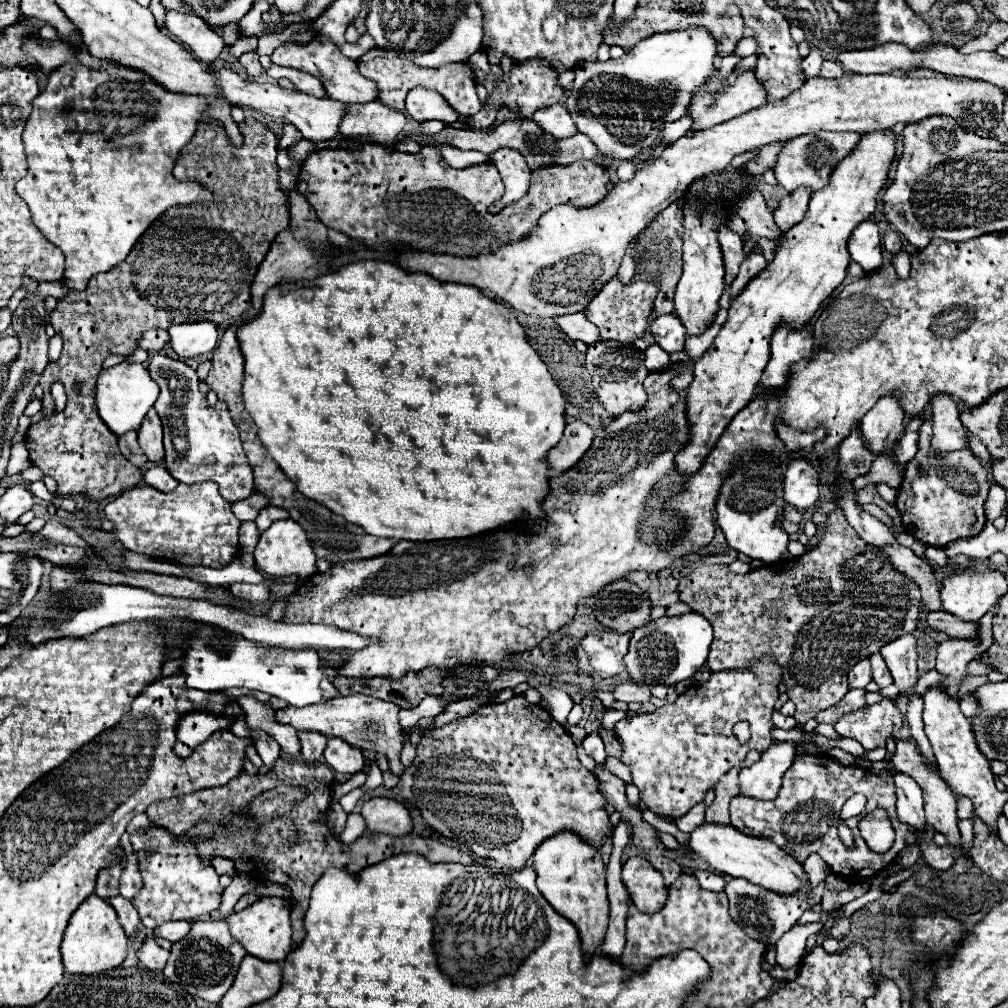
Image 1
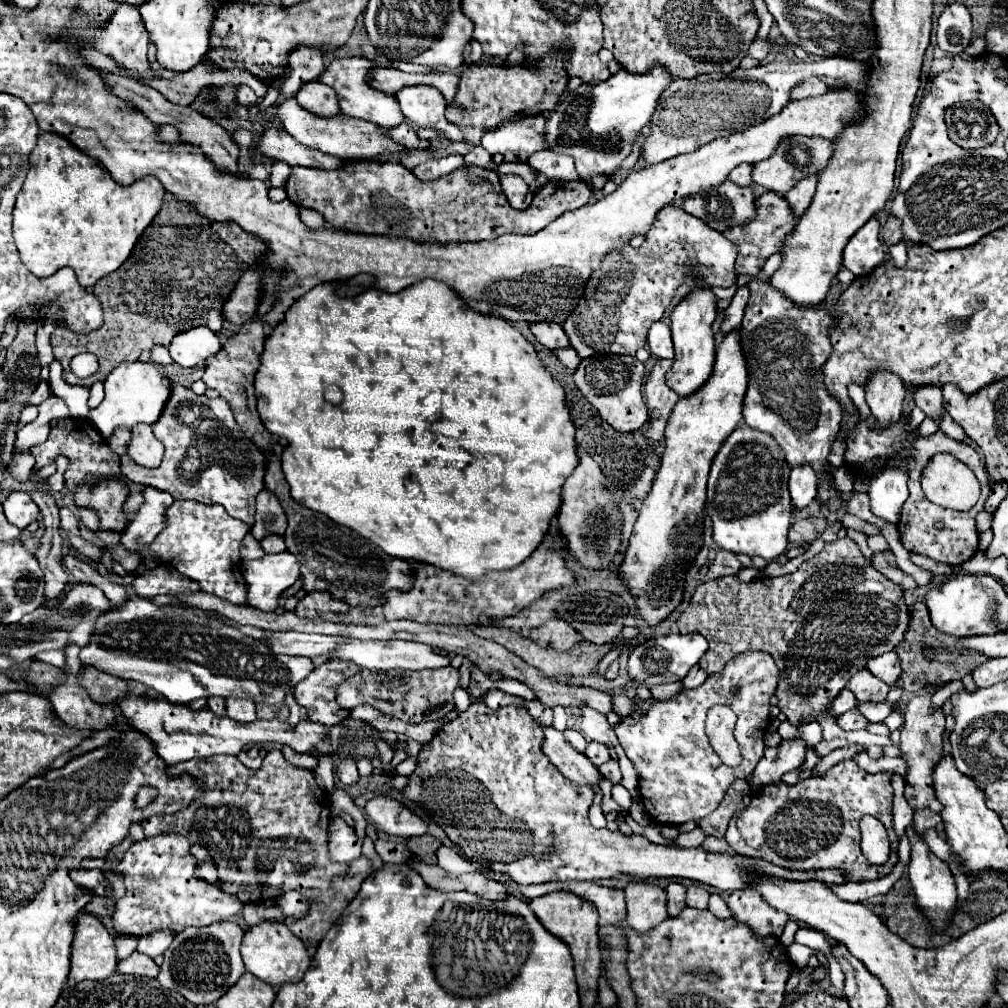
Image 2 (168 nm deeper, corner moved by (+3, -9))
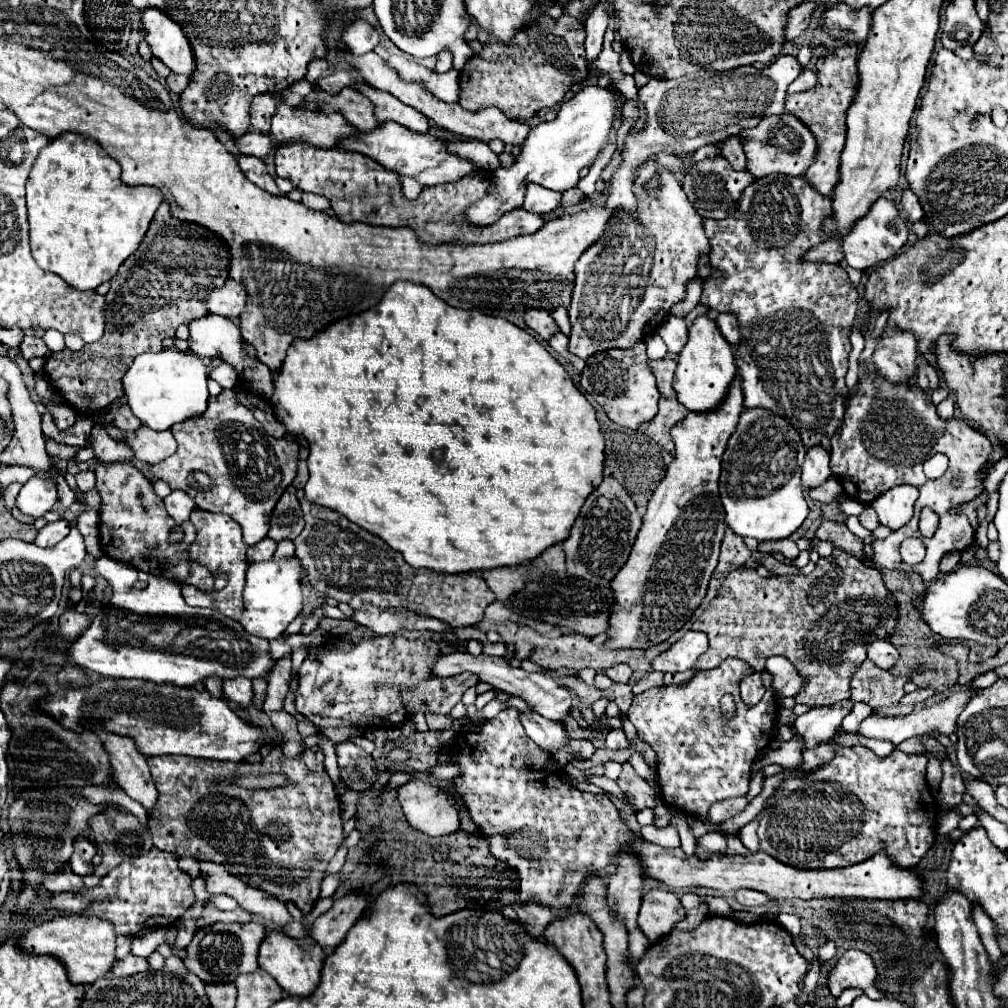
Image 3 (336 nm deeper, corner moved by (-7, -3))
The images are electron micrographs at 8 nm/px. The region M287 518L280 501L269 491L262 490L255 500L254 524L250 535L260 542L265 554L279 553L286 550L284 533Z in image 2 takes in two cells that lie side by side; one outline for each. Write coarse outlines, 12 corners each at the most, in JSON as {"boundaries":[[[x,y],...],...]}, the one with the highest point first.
{"boundaries":[[[262,490],[255,500],[250,535],[257,541],[284,536],[287,518],[280,501]],[[283,535],[263,537],[260,546],[265,554],[286,550]]]}

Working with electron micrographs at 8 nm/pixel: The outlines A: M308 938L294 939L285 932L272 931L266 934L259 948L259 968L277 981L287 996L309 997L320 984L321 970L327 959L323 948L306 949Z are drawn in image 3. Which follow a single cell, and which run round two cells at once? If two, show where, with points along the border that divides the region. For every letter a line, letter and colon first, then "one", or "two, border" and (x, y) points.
A: one

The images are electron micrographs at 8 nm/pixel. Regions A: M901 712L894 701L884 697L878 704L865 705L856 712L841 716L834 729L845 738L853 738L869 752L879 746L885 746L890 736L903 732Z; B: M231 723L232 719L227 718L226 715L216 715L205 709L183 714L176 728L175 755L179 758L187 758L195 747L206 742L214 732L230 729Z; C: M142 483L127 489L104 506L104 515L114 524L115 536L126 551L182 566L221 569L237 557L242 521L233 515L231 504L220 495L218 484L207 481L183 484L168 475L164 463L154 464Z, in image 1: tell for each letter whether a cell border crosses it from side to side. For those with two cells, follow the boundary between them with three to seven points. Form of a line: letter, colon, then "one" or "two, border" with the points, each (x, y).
A: one
B: one
C: two, border (141, 483), (163, 492), (173, 491), (180, 483)

